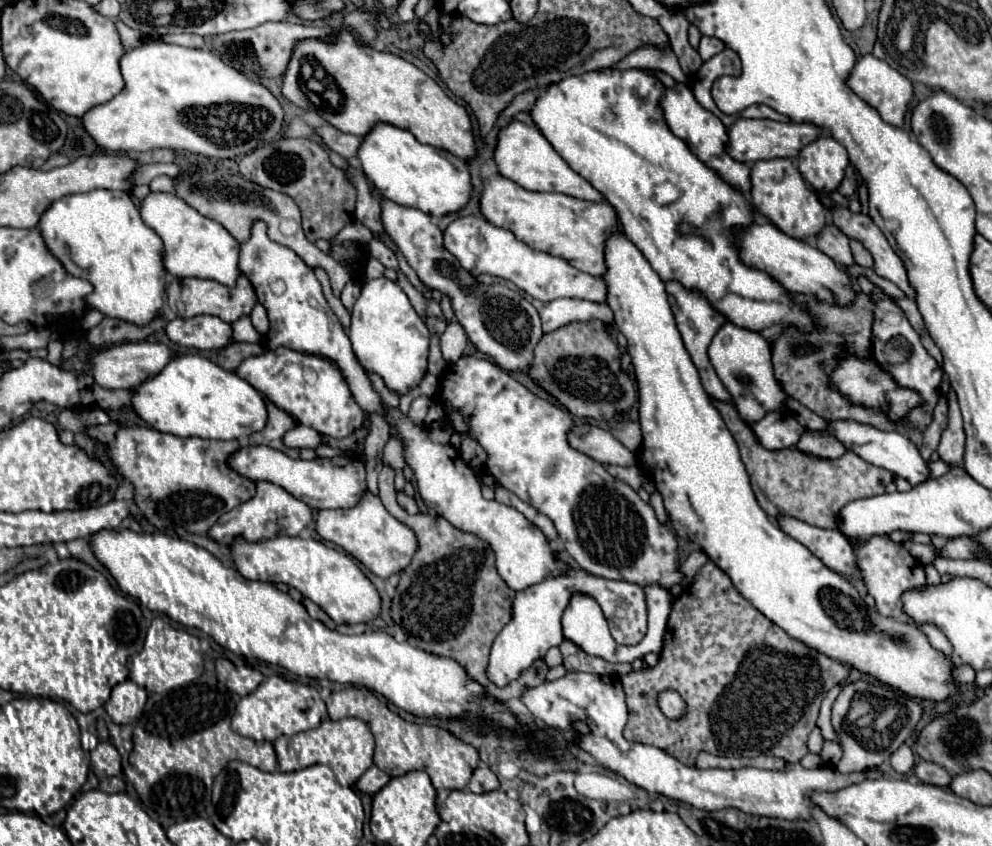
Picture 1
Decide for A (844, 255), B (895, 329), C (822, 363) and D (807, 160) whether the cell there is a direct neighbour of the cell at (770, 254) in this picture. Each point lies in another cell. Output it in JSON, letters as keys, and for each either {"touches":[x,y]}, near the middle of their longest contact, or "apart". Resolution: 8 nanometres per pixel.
{"A":{"touches":[826,255]},"B":{"touches":[856,285]},"C":{"touches":[839,305]},"D":"apart"}

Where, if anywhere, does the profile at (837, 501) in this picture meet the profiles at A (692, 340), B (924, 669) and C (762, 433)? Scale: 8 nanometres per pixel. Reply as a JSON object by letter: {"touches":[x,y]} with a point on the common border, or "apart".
{"A":{"touches":[724,401]},"B":{"touches":[742,462]},"C":{"touches":[765,446]}}

